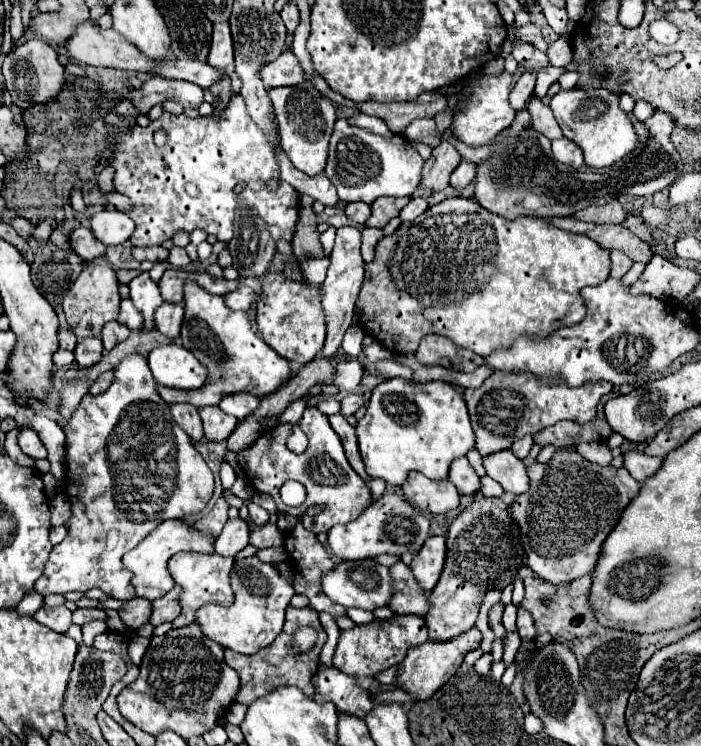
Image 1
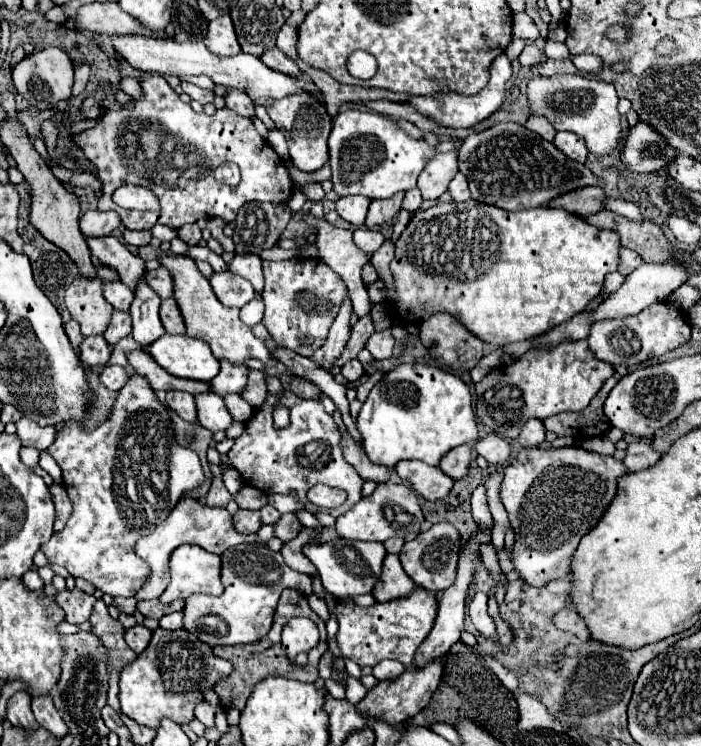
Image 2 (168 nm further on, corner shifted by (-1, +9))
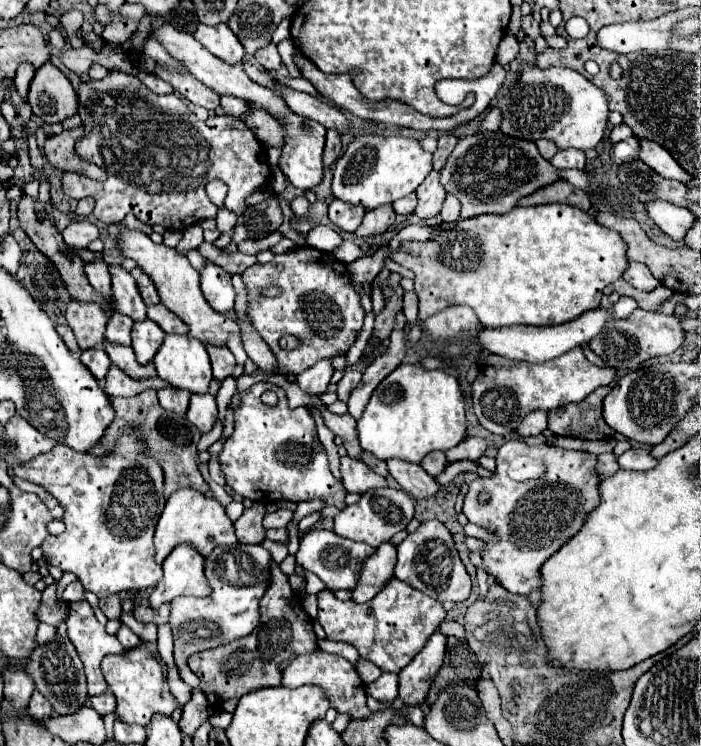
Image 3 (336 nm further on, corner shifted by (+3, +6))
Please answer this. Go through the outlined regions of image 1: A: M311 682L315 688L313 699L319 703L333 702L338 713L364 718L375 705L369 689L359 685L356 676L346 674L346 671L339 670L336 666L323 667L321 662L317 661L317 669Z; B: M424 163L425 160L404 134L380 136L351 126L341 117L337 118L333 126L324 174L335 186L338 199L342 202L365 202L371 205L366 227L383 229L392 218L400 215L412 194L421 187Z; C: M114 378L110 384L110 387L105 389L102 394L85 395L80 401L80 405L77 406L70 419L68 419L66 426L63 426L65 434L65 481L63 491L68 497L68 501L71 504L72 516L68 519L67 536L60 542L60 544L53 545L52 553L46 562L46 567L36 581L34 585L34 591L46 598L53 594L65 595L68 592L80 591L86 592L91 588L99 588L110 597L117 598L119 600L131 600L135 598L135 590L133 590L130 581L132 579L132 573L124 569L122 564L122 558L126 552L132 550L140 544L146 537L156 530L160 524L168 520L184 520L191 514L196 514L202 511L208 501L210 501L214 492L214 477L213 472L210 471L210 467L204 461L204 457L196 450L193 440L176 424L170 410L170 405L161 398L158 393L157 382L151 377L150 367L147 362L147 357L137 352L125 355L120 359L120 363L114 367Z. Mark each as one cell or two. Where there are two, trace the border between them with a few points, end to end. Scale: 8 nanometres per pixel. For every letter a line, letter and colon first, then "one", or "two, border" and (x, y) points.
A: one
B: two, border (409, 197), (381, 196), (371, 205)
C: one

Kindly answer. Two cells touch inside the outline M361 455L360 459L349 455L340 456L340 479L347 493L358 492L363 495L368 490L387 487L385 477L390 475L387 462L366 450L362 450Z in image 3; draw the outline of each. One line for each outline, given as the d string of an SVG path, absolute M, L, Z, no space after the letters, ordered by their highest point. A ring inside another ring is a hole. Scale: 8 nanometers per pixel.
M362 450L362 456L360 457L362 462L365 462L371 470L374 472L377 472L381 477L386 477L387 475L390 475L387 469L387 462L384 460L379 460L379 458L376 458L376 456L373 456L370 452L367 452L366 450Z
M349 455L340 456L340 479L347 493L358 492L363 495L374 488L385 488L388 486L385 477L381 477L362 462L361 459L352 458Z

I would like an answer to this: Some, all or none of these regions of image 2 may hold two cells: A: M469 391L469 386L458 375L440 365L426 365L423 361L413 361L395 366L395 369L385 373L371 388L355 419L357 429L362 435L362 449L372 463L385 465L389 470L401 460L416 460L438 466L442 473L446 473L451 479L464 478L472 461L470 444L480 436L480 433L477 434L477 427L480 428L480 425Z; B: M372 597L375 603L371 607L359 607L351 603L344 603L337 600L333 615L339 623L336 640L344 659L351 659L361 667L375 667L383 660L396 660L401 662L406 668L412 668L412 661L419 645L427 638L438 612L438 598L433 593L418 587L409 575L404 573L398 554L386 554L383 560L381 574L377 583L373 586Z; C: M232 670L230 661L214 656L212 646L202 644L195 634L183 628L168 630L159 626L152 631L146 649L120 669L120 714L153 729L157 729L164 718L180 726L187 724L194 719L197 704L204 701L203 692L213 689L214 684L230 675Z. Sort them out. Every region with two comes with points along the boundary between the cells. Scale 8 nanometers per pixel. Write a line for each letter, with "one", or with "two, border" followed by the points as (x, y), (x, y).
A: two, border (469, 444), (463, 443), (451, 448), (438, 461), (438, 466)
B: two, border (417, 587), (412, 588), (402, 596), (375, 602)
C: one

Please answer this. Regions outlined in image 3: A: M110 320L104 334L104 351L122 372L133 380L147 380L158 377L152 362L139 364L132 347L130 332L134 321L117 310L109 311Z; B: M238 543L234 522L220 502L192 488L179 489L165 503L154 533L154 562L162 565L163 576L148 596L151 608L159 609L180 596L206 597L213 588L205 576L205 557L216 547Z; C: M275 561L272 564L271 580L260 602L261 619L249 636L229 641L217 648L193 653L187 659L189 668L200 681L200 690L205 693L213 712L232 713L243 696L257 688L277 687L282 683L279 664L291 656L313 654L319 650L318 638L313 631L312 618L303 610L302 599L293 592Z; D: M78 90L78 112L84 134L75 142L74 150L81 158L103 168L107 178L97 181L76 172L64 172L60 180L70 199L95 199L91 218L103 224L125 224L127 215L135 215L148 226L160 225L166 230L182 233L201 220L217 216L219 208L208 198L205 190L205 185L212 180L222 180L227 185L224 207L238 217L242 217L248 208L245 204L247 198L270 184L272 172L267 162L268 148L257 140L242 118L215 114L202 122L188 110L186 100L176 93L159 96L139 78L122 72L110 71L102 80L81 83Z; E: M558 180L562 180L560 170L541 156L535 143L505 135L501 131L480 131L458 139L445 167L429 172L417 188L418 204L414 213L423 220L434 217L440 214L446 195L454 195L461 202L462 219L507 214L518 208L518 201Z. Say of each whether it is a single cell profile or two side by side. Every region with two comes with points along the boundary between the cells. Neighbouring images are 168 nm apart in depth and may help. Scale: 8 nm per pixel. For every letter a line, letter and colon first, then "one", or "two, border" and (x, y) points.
A: two, border (104, 341), (118, 344), (131, 347)
B: two, border (204, 557), (192, 545), (180, 543), (164, 558), (162, 565)
C: one
D: one
E: two, border (440, 171), (440, 183), (448, 194)

